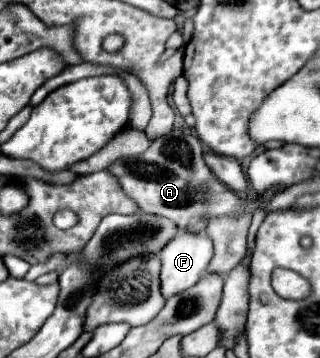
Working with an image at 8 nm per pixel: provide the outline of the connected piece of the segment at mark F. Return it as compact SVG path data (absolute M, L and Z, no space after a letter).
M179 232L159 254L161 294L171 298L201 280L213 256L213 244L205 234Z

